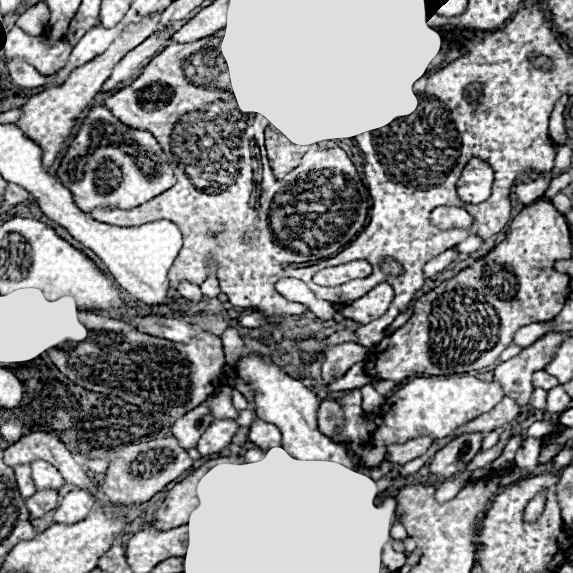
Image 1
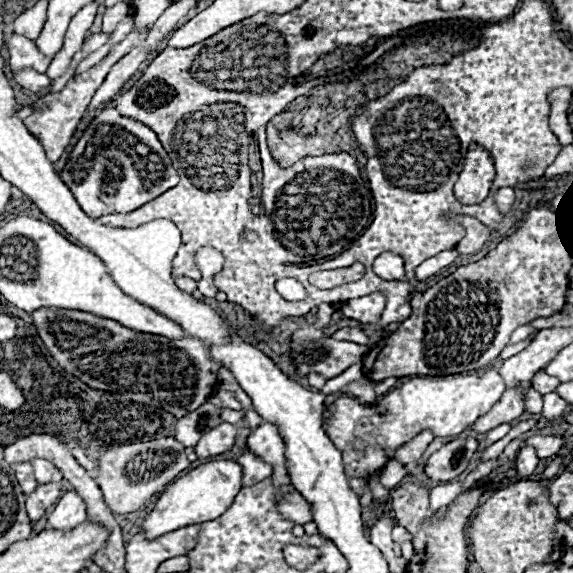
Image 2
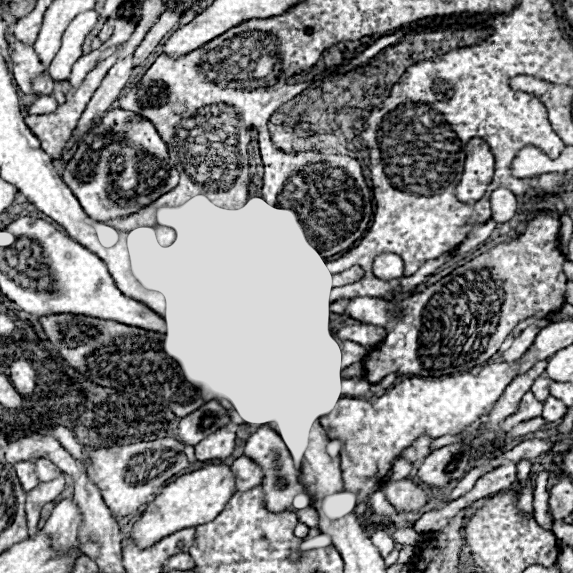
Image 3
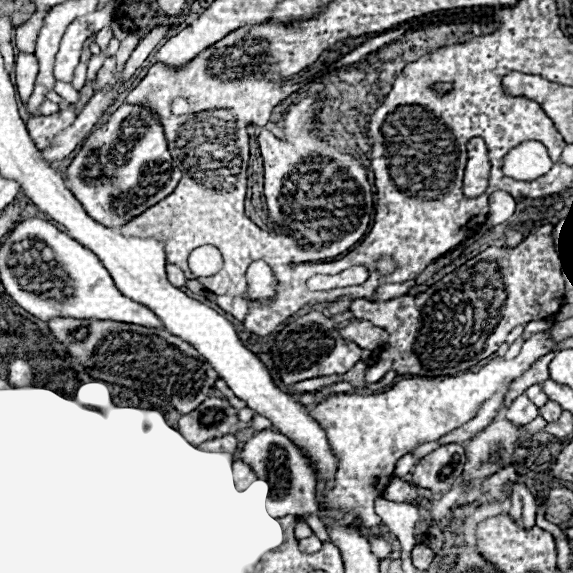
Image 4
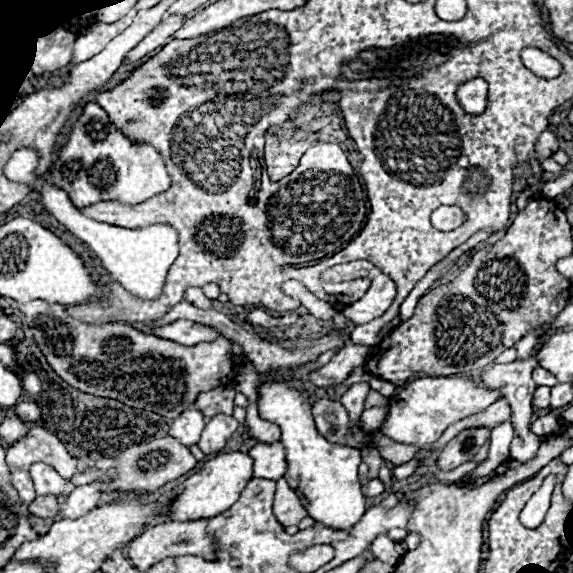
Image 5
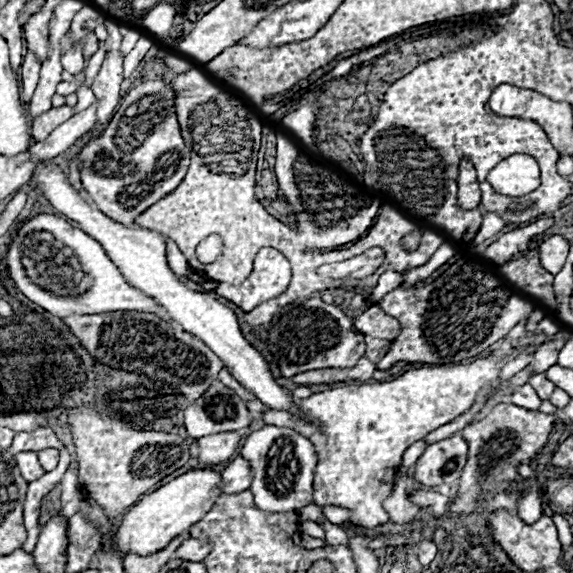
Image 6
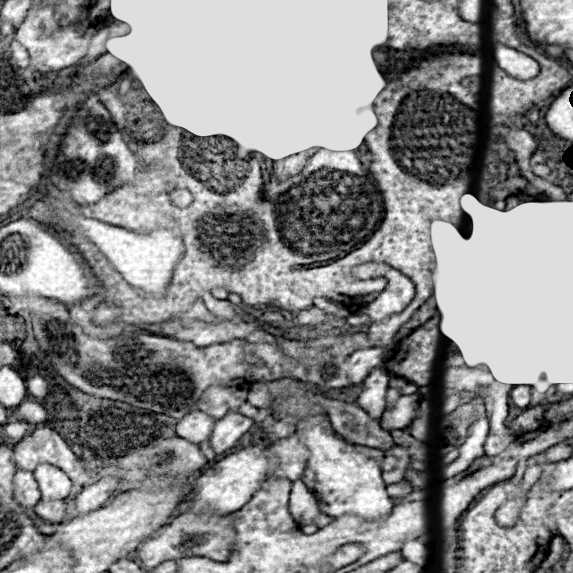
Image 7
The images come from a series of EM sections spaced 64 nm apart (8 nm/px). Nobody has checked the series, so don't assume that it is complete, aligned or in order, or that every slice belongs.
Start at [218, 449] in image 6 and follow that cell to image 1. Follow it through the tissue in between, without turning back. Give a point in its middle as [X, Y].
[219, 436]

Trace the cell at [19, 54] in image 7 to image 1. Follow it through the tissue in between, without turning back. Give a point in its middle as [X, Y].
[24, 75]

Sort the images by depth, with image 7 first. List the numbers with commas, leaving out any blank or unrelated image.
7, 5, 1, 2, 3, 4, 6

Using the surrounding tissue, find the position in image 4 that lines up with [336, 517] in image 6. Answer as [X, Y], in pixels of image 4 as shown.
[332, 523]

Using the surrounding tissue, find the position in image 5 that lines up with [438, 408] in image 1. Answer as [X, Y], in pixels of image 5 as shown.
[438, 408]

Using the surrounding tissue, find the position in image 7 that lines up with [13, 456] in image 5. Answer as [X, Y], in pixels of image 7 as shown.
[18, 456]

